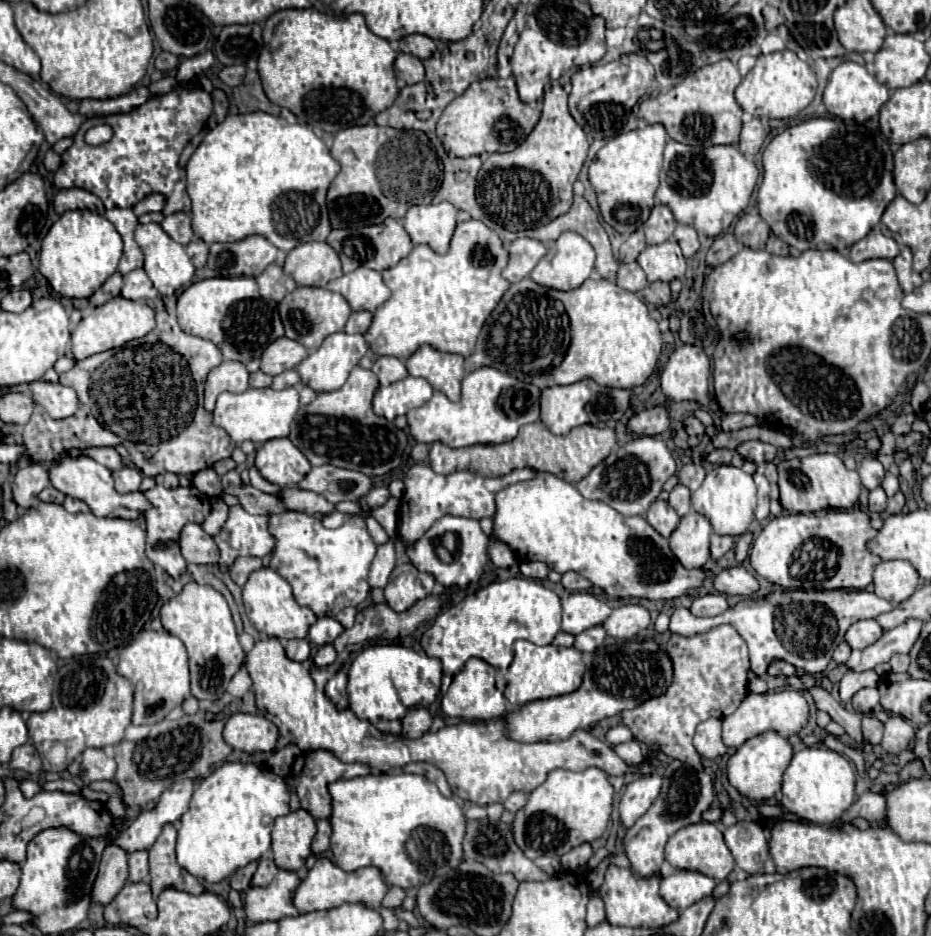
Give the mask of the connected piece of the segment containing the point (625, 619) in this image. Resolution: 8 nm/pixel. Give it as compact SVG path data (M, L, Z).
M624 604L604 622L604 630L614 638L632 638L650 624L650 612L640 604Z

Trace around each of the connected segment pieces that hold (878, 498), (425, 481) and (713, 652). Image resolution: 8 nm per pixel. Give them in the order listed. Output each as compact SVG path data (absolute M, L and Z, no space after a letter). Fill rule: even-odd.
M878 488L878 490L872 490L872 492L870 492L870 502L868 502L870 512L884 514L884 512L886 512L886 504L888 504L888 500L886 500L886 494L884 494L884 490L882 490L882 488Z
M414 464L406 476L404 476L404 496L400 500L400 528L398 534L404 542L416 542L438 518L442 518L444 514L452 514L452 516L462 516L462 518L492 518L496 512L494 506L494 496L498 490L502 490L508 484L514 482L522 482L522 480L530 480L532 476L536 476L534 470L530 468L522 468L522 470L512 470L506 476L496 476L496 478L486 478L468 470L462 472L454 472L448 476L436 474L430 466L426 464Z
M722 624L704 634L672 634L666 652L670 654L670 658L674 658L674 682L670 690L666 690L664 696L644 702L642 706L638 706L638 710L626 710L626 714L622 714L622 722L632 730L638 742L656 742L666 756L700 770L700 754L692 744L694 730L710 716L732 714L748 696L748 646L734 630L734 626Z

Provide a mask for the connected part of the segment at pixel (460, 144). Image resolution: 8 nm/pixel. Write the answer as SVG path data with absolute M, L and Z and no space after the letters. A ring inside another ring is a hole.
M486 78L472 82L462 96L446 106L436 124L436 134L450 156L468 158L480 156L484 152L512 152L528 138L538 120L540 110L524 104L518 98L514 78Z

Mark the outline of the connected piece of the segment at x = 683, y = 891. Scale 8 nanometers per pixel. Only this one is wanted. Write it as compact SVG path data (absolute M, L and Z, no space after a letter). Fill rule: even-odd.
M676 870L670 876L664 876L660 882L660 896L668 906L676 910L686 910L688 906L710 896L716 886L716 880L688 870Z

